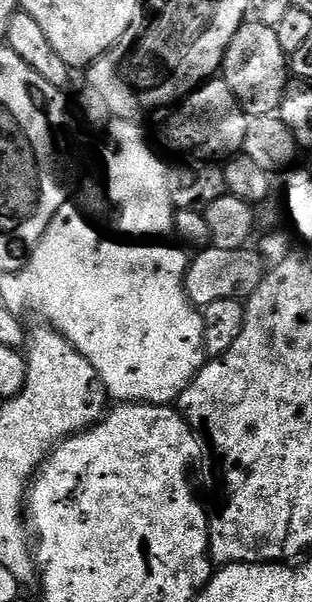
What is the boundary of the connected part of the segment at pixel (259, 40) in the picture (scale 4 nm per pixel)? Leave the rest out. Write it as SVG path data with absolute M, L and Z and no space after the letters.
M252 22L242 24L227 46L219 72L246 113L272 113L280 105L287 87L287 53L279 46L277 29Z

